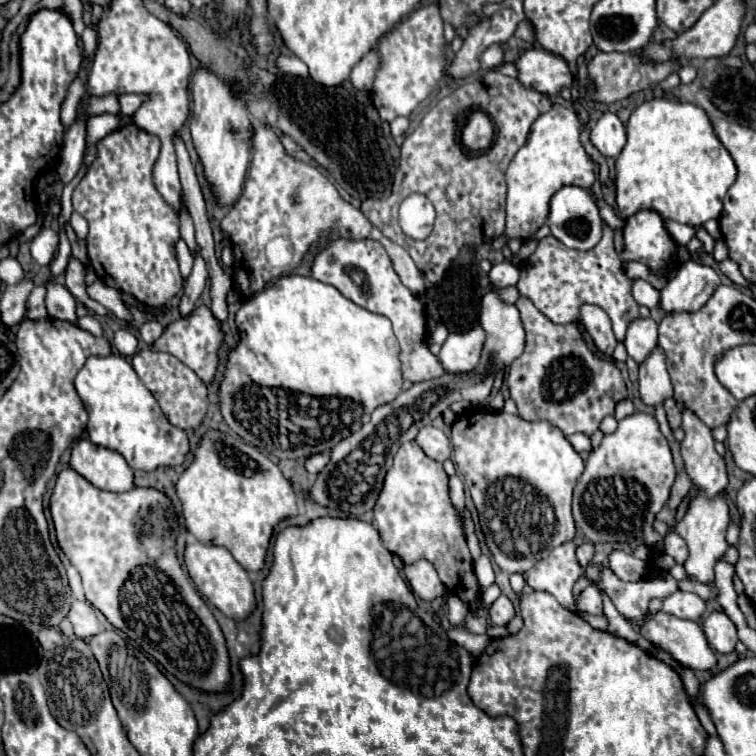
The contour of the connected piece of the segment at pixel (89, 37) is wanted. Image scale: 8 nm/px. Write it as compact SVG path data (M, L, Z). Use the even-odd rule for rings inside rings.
M87 26L81 38L83 38L83 44L85 44L87 60L91 62L91 60L93 60L93 56L95 56L95 50L97 50L97 32L95 32L91 26Z

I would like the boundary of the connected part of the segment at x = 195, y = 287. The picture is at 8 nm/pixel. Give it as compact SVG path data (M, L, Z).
M197 246L195 248L195 264L193 264L191 274L185 280L183 298L179 302L181 316L187 316L195 308L195 302L197 302L197 298L201 296L201 292L205 288L205 280L207 280L207 268L205 268L205 262L201 258L201 248Z

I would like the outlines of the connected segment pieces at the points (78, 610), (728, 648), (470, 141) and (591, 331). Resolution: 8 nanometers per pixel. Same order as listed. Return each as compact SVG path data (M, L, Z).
M73 600L69 616L73 624L73 630L79 638L91 638L93 634L99 632L99 620L95 616L95 608L87 600Z
M725 612L709 614L703 622L703 632L713 650L717 650L721 654L729 654L735 650L737 630Z
M479 110L473 112L461 134L461 140L463 140L463 146L467 146L467 150L471 150L471 152L485 150L493 140L493 124L491 124L489 116Z
M583 304L581 306L581 312L579 312L579 322L583 324L585 332L593 338L595 346L605 354L605 356L611 356L615 346L617 346L617 340L613 336L613 330L611 330L611 320L609 316L599 308L599 306L593 306L593 304Z

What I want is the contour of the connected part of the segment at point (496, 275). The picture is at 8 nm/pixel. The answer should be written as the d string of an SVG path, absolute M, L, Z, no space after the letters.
M503 260L503 262L497 262L493 264L491 272L489 272L489 280L495 288L507 288L507 286L513 286L517 284L519 280L519 268L513 266L509 260Z

